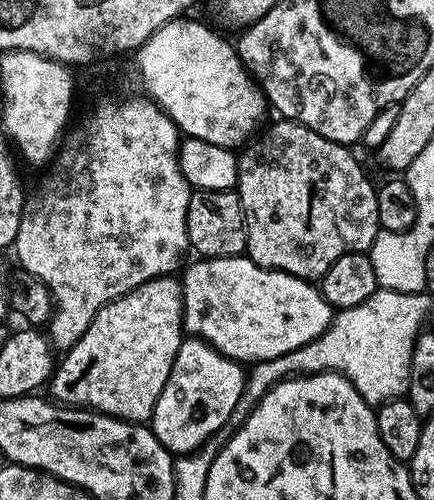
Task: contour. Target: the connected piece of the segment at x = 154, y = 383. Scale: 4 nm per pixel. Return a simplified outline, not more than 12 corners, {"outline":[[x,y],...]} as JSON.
{"outline":[[181,281],[95,314],[52,399],[153,419],[183,339]]}

